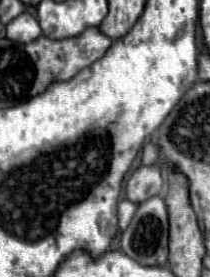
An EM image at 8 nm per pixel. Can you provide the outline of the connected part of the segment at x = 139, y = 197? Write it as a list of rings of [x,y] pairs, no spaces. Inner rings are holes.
[[[141,165],[127,181],[125,197],[129,201],[147,201],[163,189],[163,173],[157,165]]]

